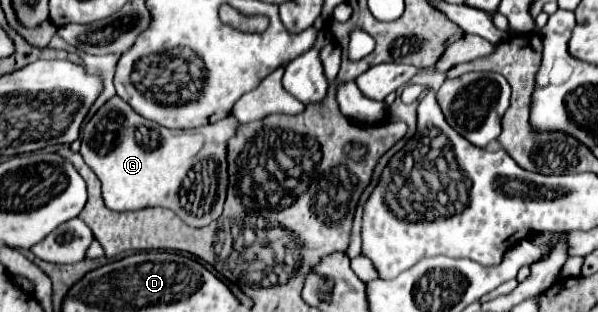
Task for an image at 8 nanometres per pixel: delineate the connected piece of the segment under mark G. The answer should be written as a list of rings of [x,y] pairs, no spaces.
[[[113,96],[85,124],[81,134],[81,156],[101,180],[103,198],[109,208],[123,212],[141,210],[147,206],[163,206],[183,218],[187,210],[183,210],[179,204],[179,190],[189,168],[197,162],[199,150],[203,150],[201,154],[221,156],[221,164],[225,164],[225,142],[235,134],[235,126],[235,116],[227,116],[215,124],[203,126],[207,140],[201,148],[191,130],[163,128],[133,112],[131,106],[119,96]]]

